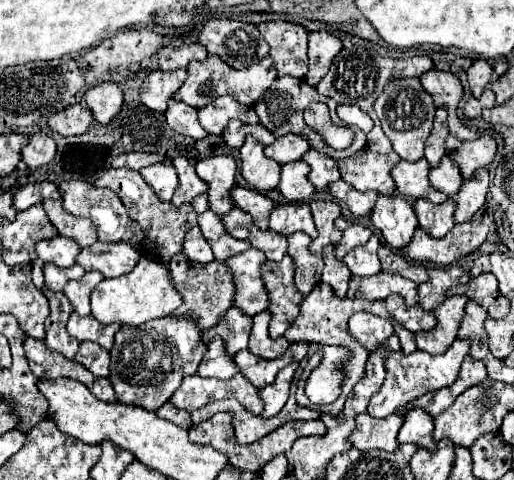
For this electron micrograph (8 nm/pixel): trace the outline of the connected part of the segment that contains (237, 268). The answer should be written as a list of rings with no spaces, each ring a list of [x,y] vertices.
[[[250,248],[228,260],[236,284],[234,306],[242,308],[248,316],[254,316],[268,308],[268,292],[260,274],[260,266],[264,262],[266,262],[264,252],[256,248]]]

